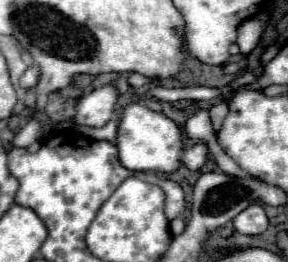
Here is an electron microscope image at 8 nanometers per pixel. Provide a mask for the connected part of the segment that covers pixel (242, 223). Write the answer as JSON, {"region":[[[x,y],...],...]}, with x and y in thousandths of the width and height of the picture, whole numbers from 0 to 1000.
{"region":[[[868,782],[813,828],[813,874],[840,897],[903,897],[931,866],[931,828],[903,782]]]}

